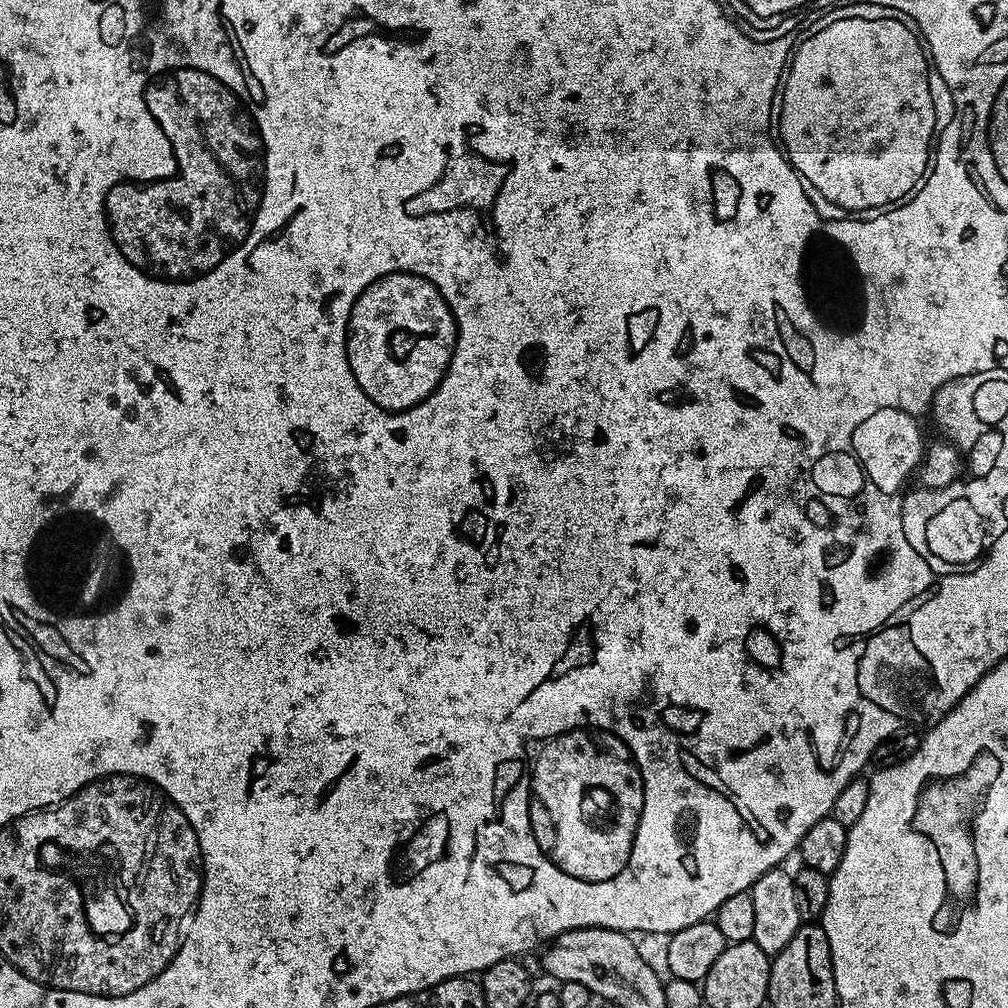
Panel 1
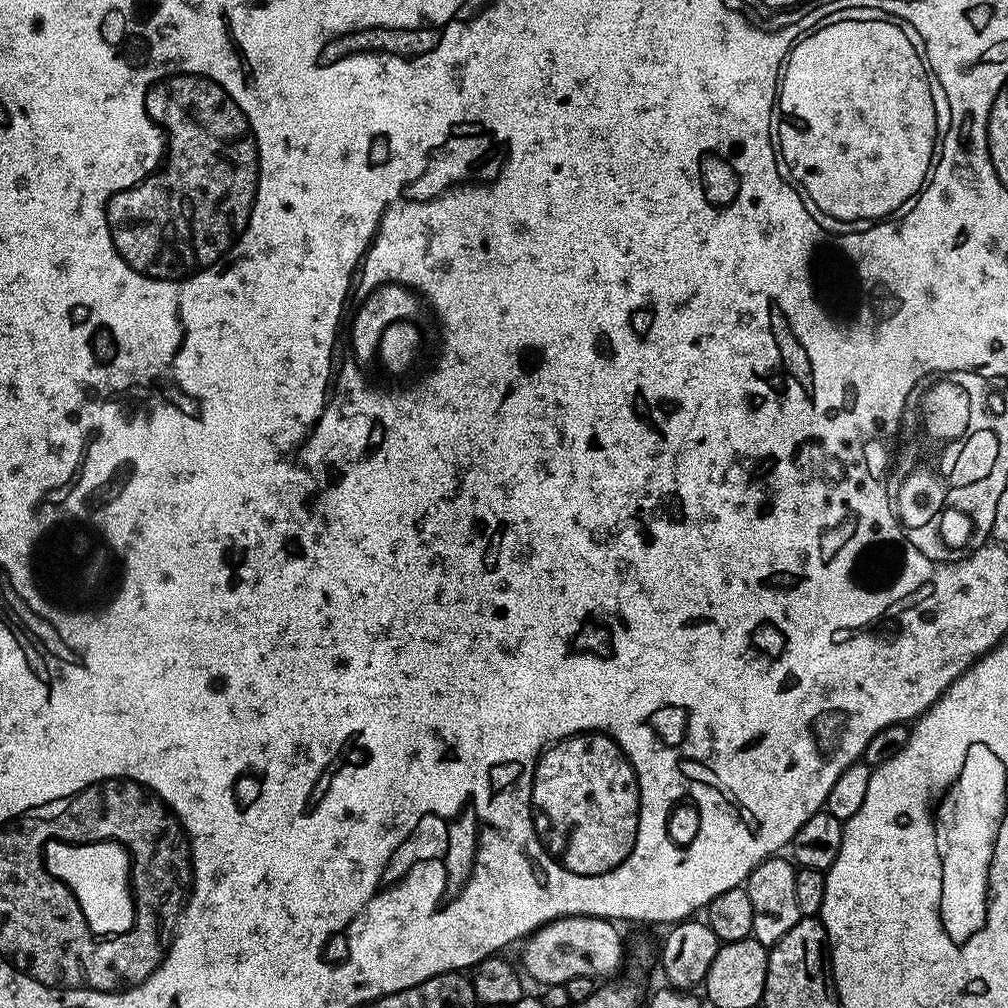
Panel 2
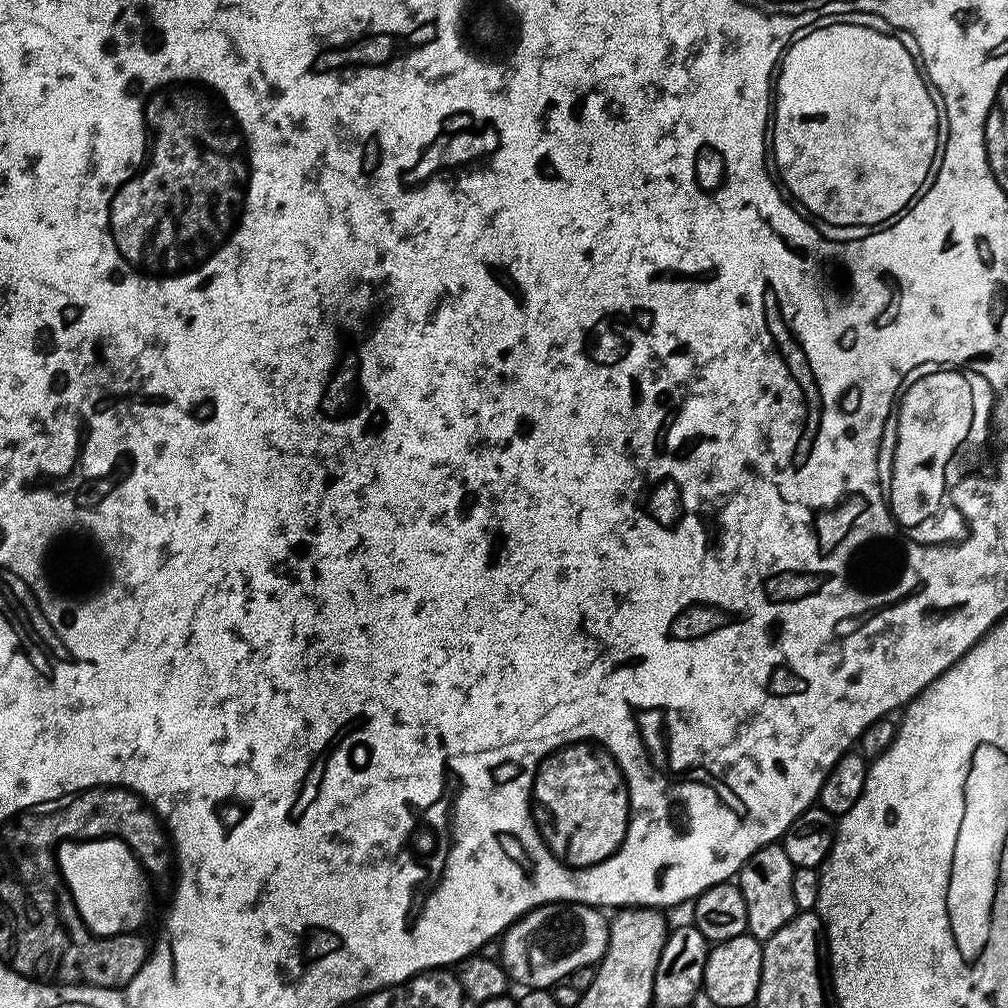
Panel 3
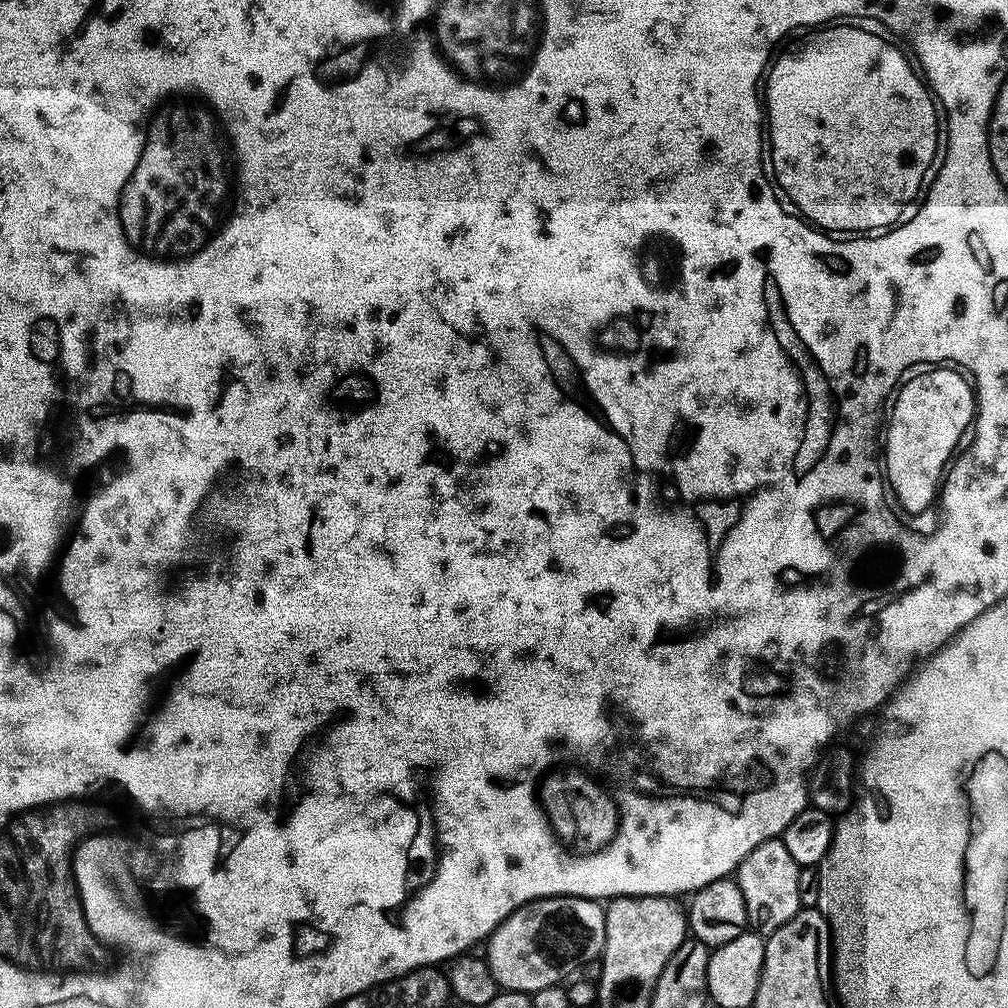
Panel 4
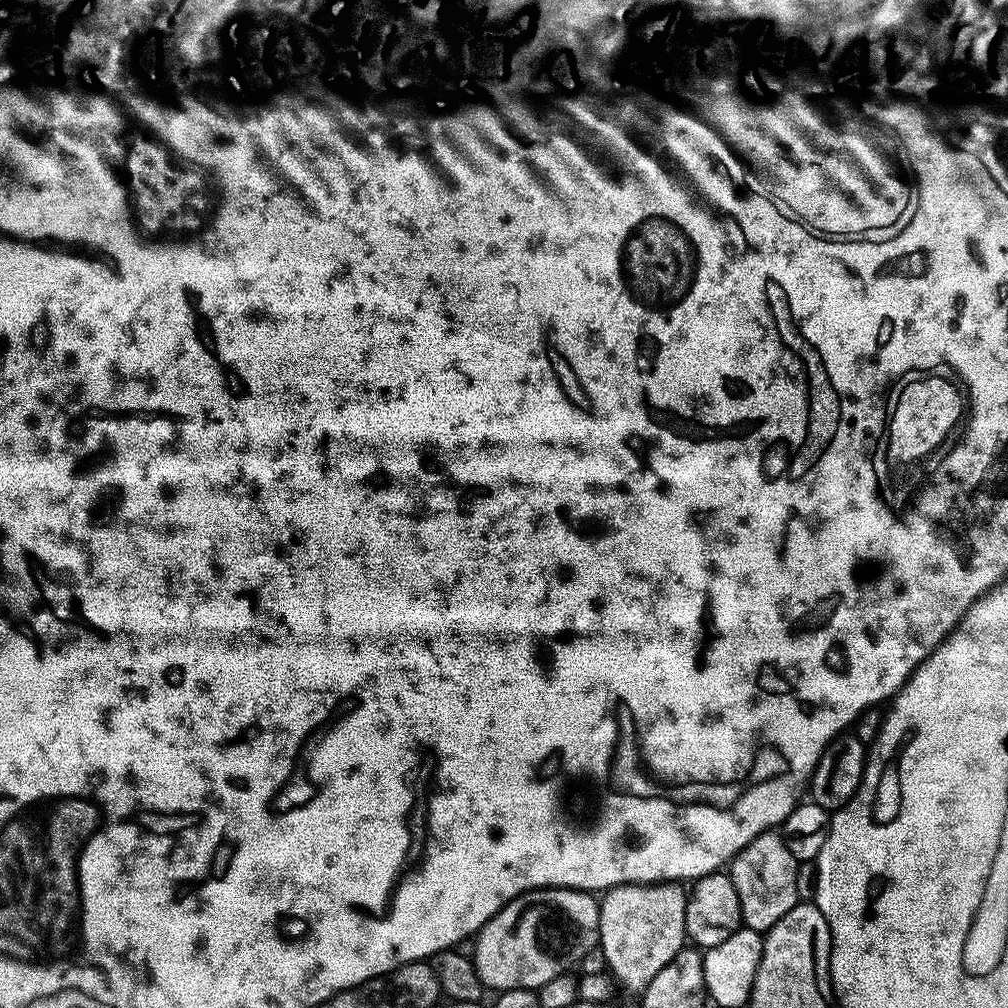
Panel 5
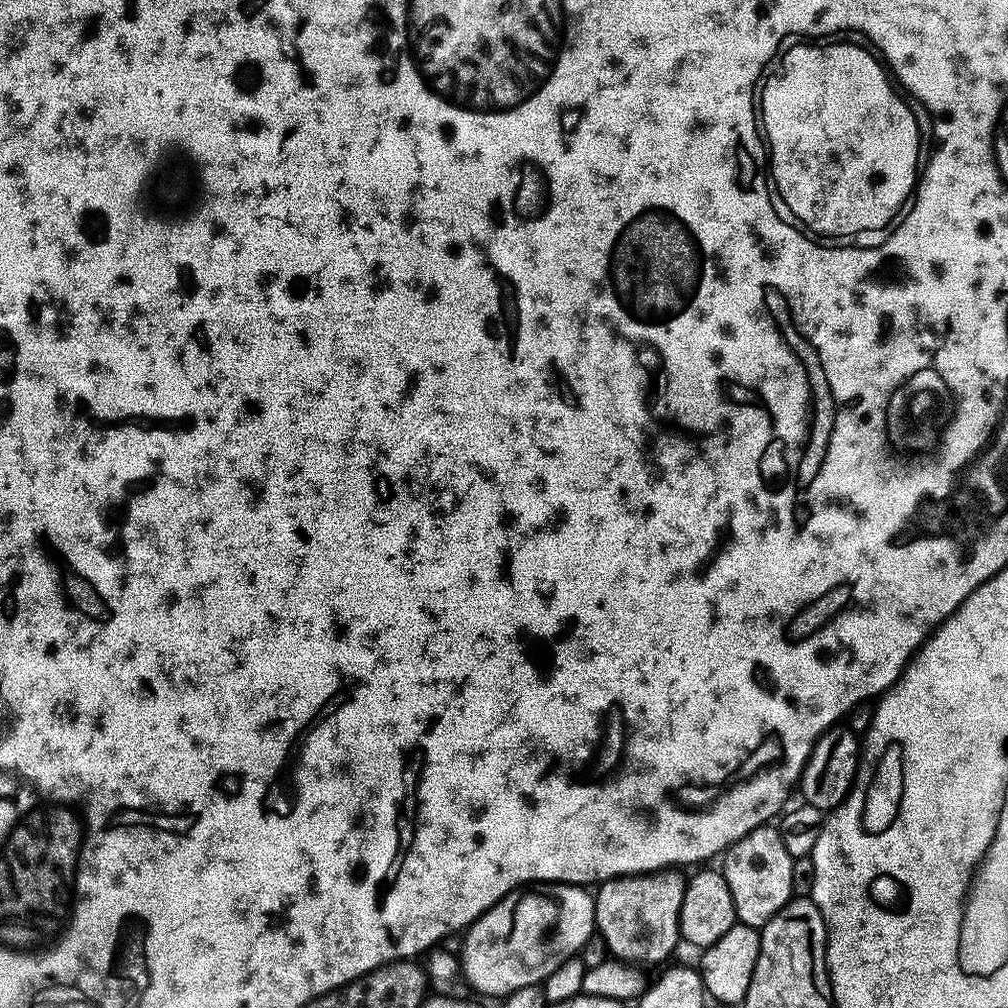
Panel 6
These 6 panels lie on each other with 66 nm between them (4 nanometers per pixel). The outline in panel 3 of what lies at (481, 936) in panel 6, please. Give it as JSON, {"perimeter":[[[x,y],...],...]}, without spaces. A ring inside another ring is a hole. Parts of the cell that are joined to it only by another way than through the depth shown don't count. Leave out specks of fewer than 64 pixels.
{"perimeter":[[[543,904],[539,910],[534,912],[528,912],[527,915],[523,916],[520,920],[516,920],[515,923],[509,926],[508,931],[504,933],[502,939],[499,941],[500,944],[500,953],[498,953],[498,959],[501,964],[504,965],[504,968],[507,970],[509,977],[513,981],[516,980],[523,986],[525,989],[529,988],[547,988],[551,989],[552,984],[559,982],[567,981],[568,977],[575,974],[576,970],[581,969],[582,967],[590,967],[592,965],[599,965],[601,958],[606,954],[608,949],[608,925],[610,923],[609,917],[605,915],[603,911],[599,908],[592,908],[589,904]]]}

